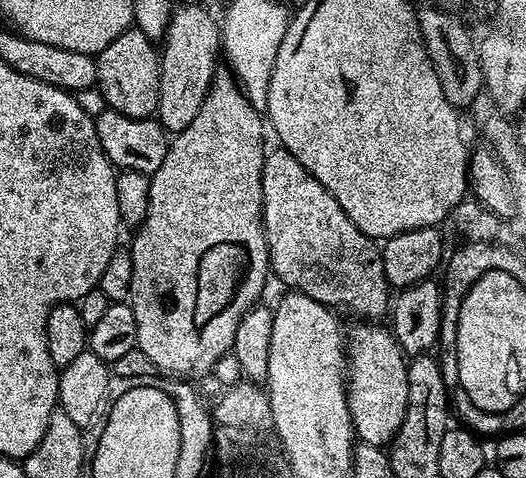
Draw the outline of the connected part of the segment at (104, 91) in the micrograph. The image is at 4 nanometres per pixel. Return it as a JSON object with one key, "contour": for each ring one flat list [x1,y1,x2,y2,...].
{"contour":[[130,26,111,46,107,46,98,52,97,61,97,83,96,87,105,99,106,105,113,108,119,114,125,114,127,118,139,118,140,120,150,119,157,111,159,102,159,78,161,77,161,57,154,41,149,40,145,34,135,26]]}

